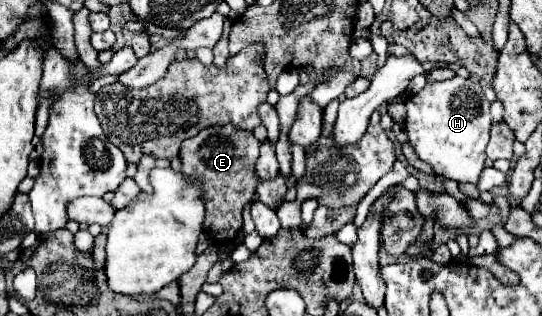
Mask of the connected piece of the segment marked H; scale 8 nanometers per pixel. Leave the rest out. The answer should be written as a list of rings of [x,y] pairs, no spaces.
[[[463,77],[427,83],[419,93],[411,95],[405,105],[405,131],[415,153],[435,169],[437,177],[477,185],[485,169],[485,147],[491,131],[491,103],[485,99],[481,85],[475,79]]]

